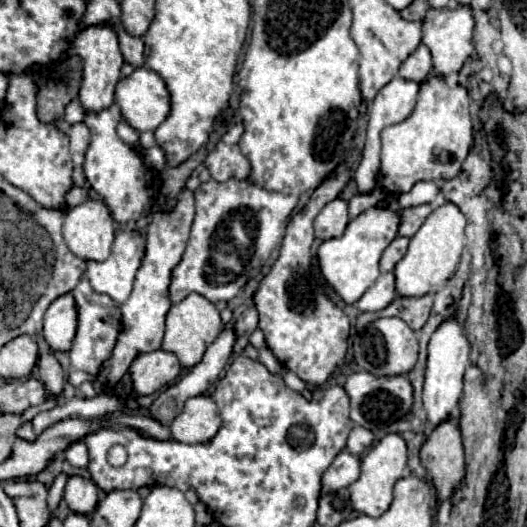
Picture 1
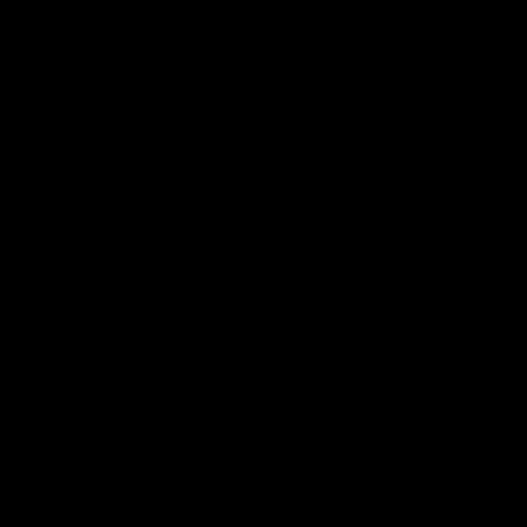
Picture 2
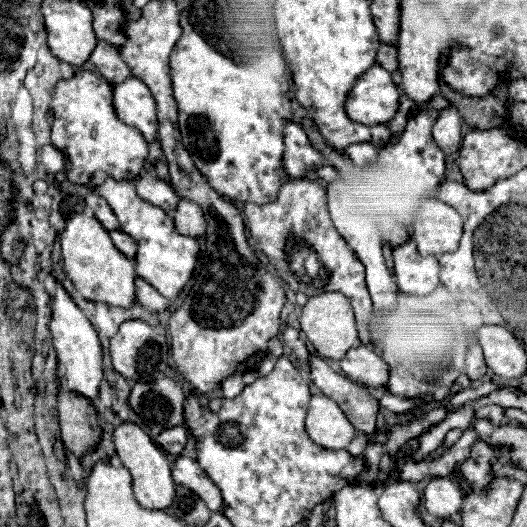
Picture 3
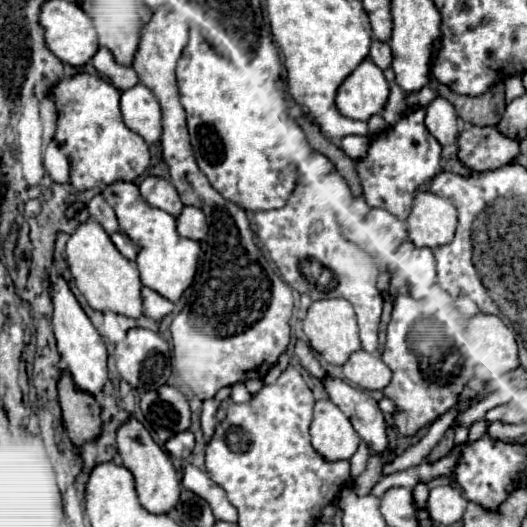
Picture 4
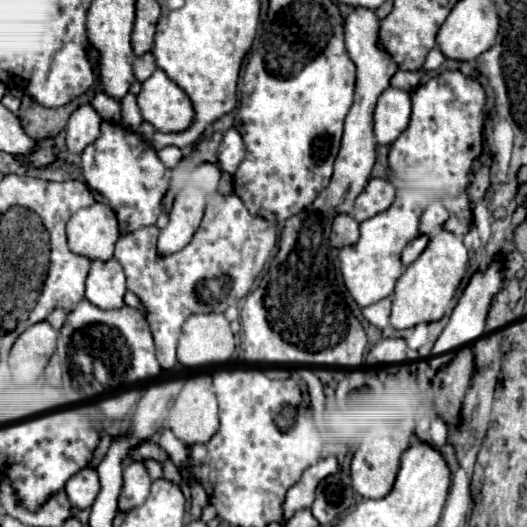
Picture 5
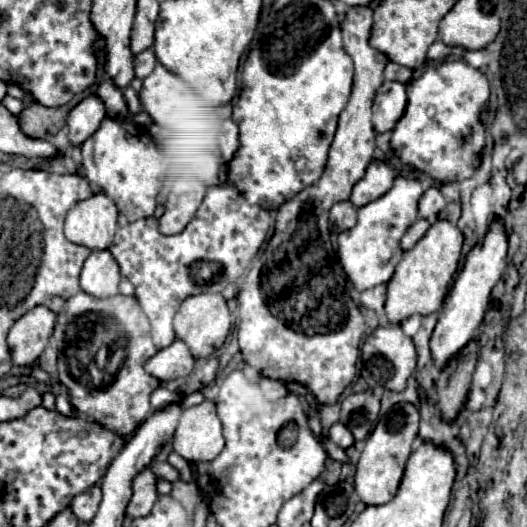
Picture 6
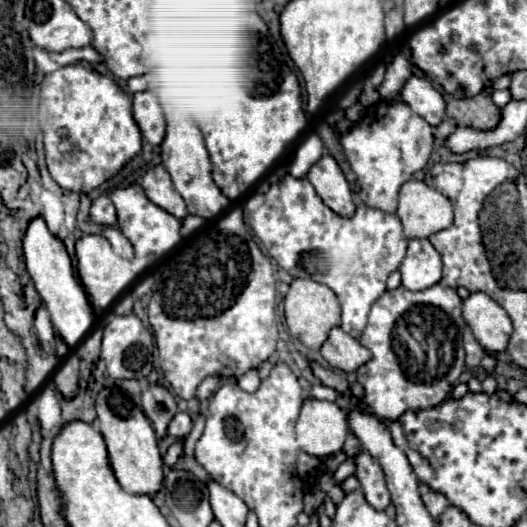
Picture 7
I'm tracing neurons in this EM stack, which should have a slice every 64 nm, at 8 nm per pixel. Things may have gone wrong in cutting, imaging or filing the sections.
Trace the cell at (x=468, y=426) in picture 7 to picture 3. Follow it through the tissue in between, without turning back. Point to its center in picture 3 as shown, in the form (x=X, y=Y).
(x=477, y=471)

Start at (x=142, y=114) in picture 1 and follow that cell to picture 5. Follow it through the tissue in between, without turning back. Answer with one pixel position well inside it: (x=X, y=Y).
(x=160, y=102)

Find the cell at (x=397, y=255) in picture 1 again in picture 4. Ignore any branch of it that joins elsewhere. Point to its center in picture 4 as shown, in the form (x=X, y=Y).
(x=123, y=242)

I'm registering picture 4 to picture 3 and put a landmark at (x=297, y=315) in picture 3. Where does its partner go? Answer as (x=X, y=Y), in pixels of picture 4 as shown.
(x=302, y=320)

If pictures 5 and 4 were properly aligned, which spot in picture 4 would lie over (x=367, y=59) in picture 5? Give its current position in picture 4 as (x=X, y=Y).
(x=165, y=58)

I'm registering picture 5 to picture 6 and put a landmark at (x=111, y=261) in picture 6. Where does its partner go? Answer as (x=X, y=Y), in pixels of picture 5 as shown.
(x=114, y=272)

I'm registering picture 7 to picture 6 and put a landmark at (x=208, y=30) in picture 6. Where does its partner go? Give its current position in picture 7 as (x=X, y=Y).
(x=336, y=50)

